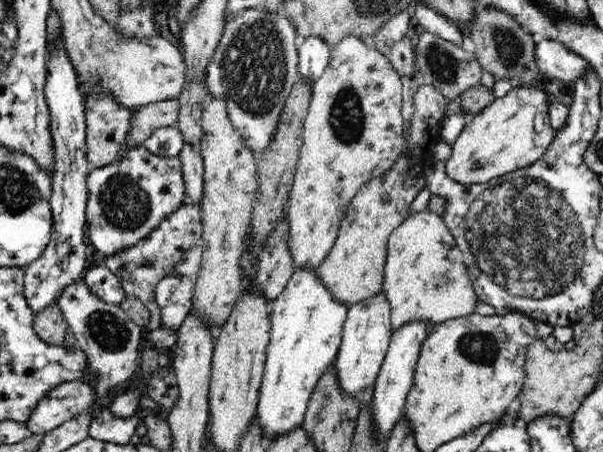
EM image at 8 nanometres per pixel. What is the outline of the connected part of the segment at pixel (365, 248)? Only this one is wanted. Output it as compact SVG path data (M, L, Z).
M424 84L419 87L419 90L413 96L412 115L408 119L408 127L404 131L405 149L389 170L370 179L355 194L340 225L334 246L317 267L317 274L321 276L326 287L329 287L330 291L334 293L334 297L342 301L347 307L351 307L363 299L369 299L369 297L381 293L388 239L391 232L395 231L395 228L399 227L403 220L407 219L407 216L411 214L413 199L426 186L427 171L435 163L435 158L432 156L433 146L441 141L439 137L442 133L444 109L448 103L449 100L435 86Z

